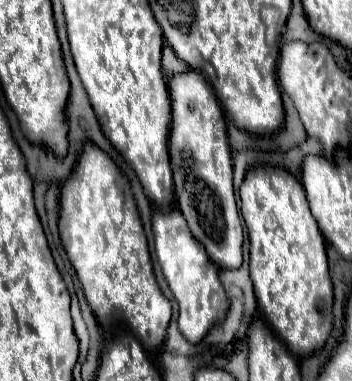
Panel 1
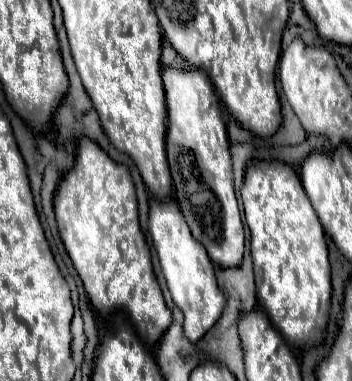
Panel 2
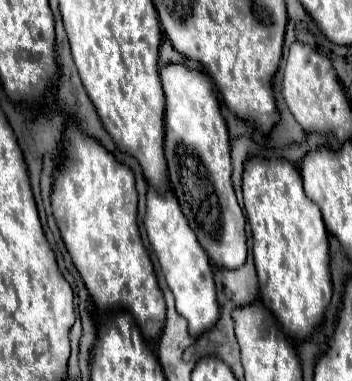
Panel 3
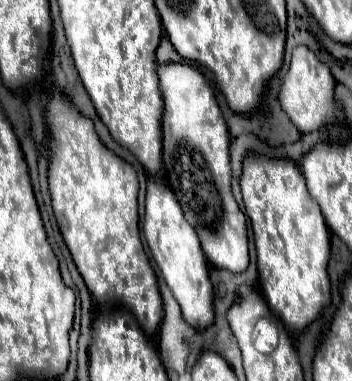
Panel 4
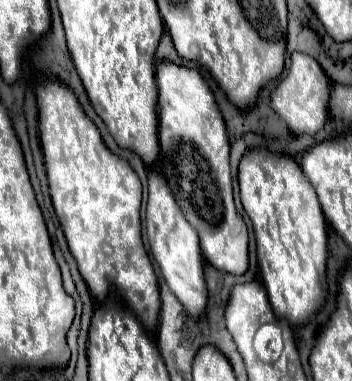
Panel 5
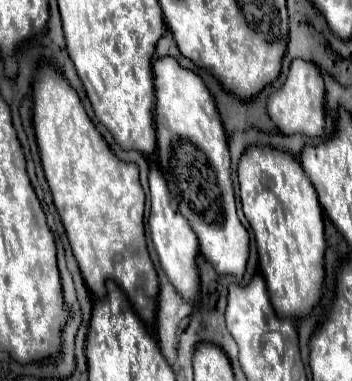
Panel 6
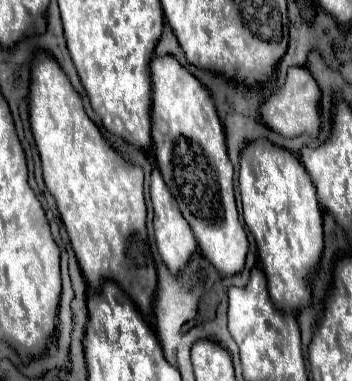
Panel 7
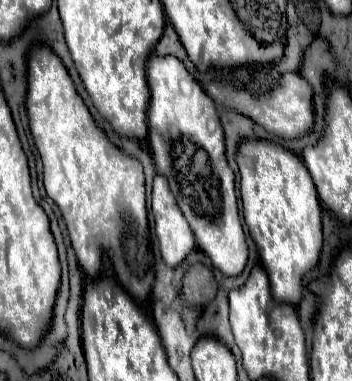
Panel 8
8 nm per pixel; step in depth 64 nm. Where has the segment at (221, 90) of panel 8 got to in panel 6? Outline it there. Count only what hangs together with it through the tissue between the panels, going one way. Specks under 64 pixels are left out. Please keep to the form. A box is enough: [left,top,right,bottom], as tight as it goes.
[268,58,324,136]

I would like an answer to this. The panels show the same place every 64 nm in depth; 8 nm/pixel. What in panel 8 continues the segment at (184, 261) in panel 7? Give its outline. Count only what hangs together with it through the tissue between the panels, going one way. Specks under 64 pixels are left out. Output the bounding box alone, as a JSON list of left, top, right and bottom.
[152,174,196,268]

